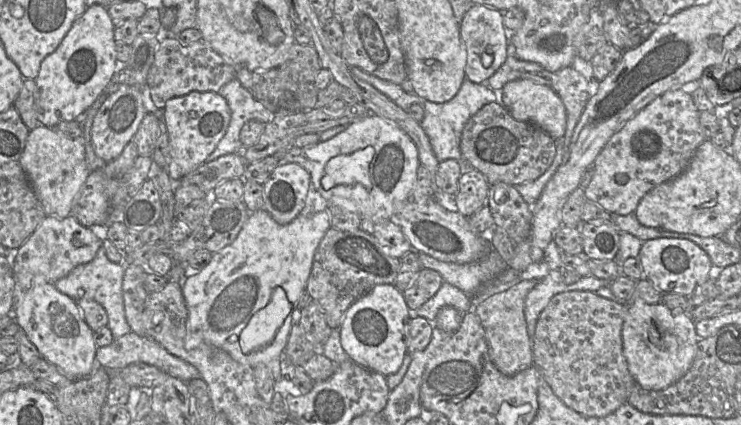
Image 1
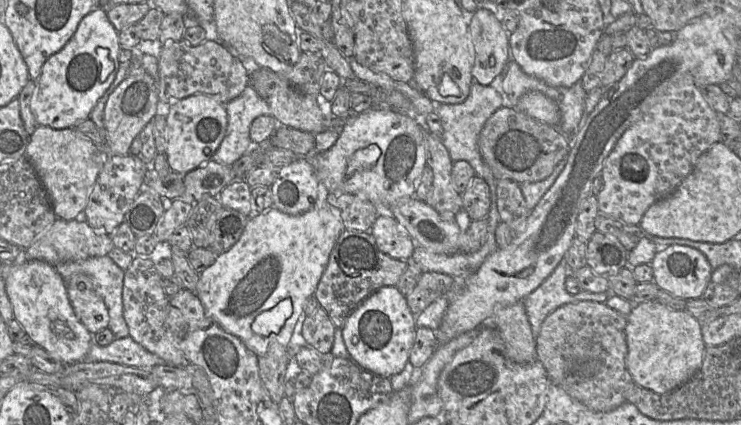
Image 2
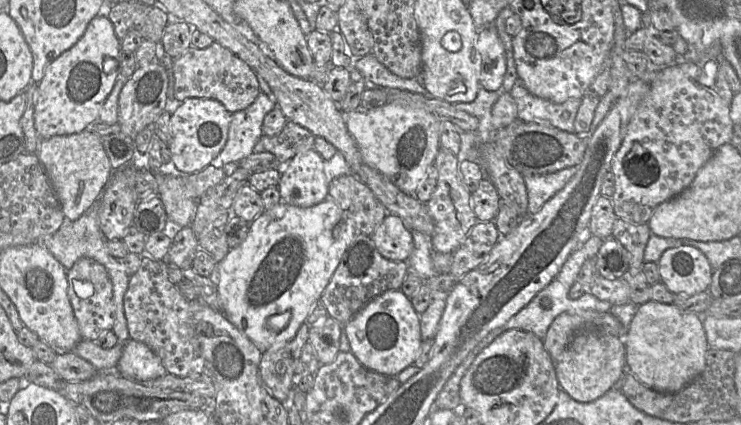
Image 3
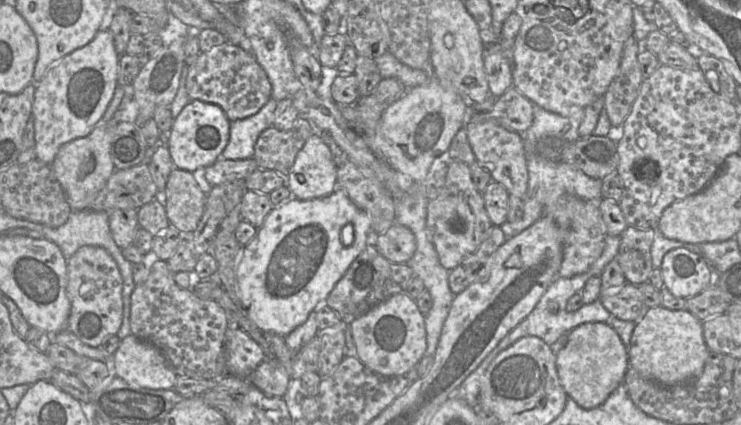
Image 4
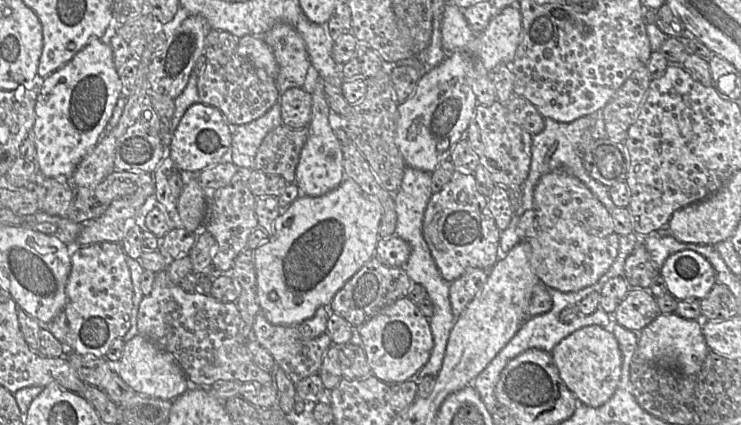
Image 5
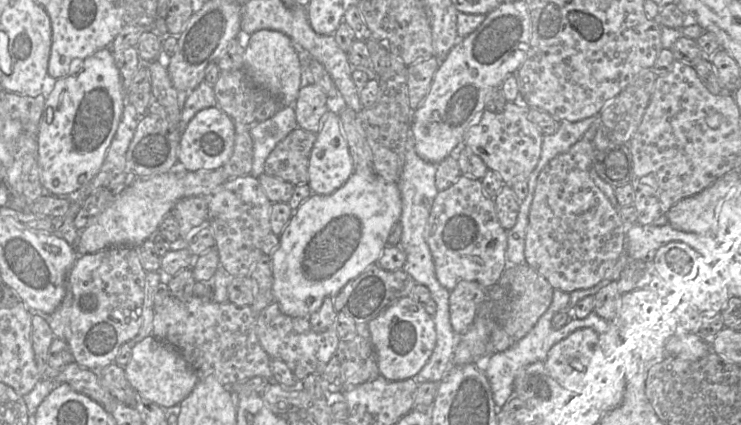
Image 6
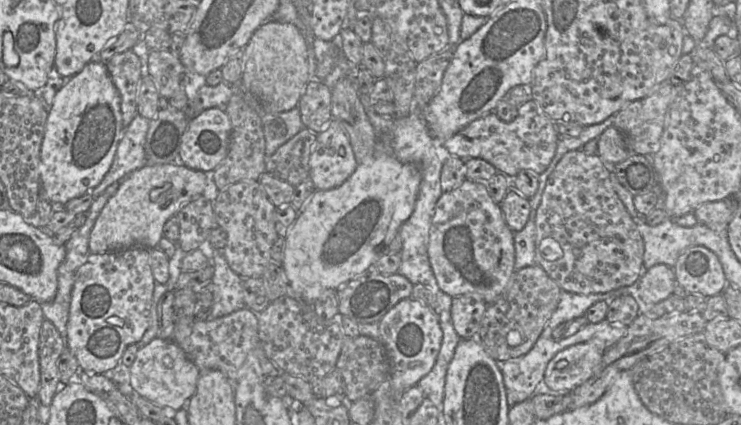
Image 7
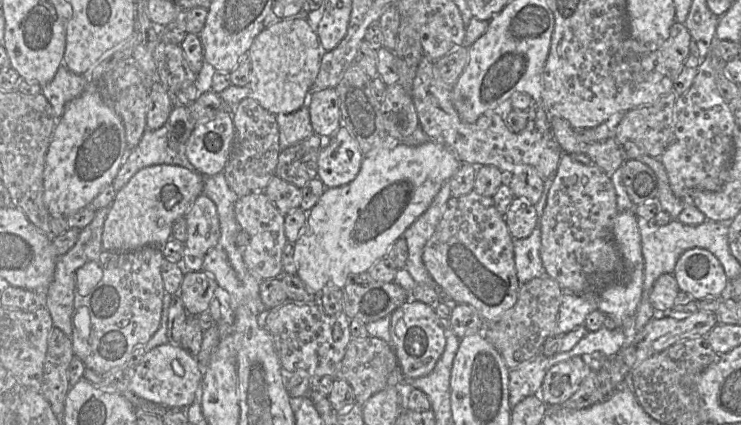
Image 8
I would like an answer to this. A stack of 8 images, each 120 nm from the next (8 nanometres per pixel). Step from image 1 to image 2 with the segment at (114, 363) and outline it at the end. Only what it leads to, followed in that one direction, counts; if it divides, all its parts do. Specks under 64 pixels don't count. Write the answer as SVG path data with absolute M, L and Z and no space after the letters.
M129 335L115 338L105 346L93 343L84 361L113 362L139 368L165 364L159 356L146 350Z

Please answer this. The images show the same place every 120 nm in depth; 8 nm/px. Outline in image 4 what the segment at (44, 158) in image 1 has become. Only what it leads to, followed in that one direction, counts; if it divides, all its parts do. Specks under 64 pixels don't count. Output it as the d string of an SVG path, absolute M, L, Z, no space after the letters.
M112 116L105 125L94 128L87 136L63 144L50 164L72 211L87 209L114 172L110 147L114 129L119 122L123 121L117 121L116 116Z

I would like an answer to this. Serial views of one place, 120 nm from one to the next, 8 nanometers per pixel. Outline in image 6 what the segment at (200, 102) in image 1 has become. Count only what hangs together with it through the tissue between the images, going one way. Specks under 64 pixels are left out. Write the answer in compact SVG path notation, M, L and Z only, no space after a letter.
M218 107L200 110L182 133L178 160L188 171L214 170L223 167L230 159L235 144L235 123Z

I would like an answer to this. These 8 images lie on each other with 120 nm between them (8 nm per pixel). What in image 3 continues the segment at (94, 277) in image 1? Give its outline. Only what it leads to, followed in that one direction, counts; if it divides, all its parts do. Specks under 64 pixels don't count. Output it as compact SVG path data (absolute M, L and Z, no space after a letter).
M99 198L76 220L65 223L54 233L45 235L40 242L62 265L69 270L74 263L83 257L92 258L102 264L108 272L113 287L113 301L115 305L115 322L113 332L118 343L124 343L129 337L127 321L124 313L124 294L128 288L129 277L118 259L110 255L106 248L108 240L100 229L98 222Z

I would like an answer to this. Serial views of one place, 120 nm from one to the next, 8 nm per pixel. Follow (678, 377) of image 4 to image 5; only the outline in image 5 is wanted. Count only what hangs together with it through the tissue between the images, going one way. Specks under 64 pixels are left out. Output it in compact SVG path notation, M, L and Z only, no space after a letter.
M661 313L639 332L636 356L658 366L692 375L701 370L709 351L702 333L702 320L685 319L675 313Z

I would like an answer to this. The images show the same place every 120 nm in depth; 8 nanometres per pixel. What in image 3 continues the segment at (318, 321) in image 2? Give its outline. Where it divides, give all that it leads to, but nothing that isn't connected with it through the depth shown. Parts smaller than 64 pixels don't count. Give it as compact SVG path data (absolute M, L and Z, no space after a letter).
M327 316L319 323L310 325L308 341L316 351L317 359L321 364L334 361L340 352L340 335L343 324Z

